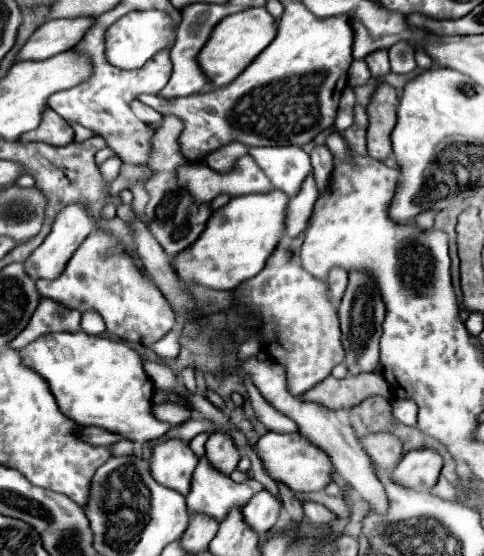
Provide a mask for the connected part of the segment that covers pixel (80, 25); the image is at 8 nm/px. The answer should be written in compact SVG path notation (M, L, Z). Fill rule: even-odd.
M92 17L46 21L20 47L20 51L16 53L16 61L48 59L62 51L68 51L82 39L84 31L88 31L90 25L92 25Z

